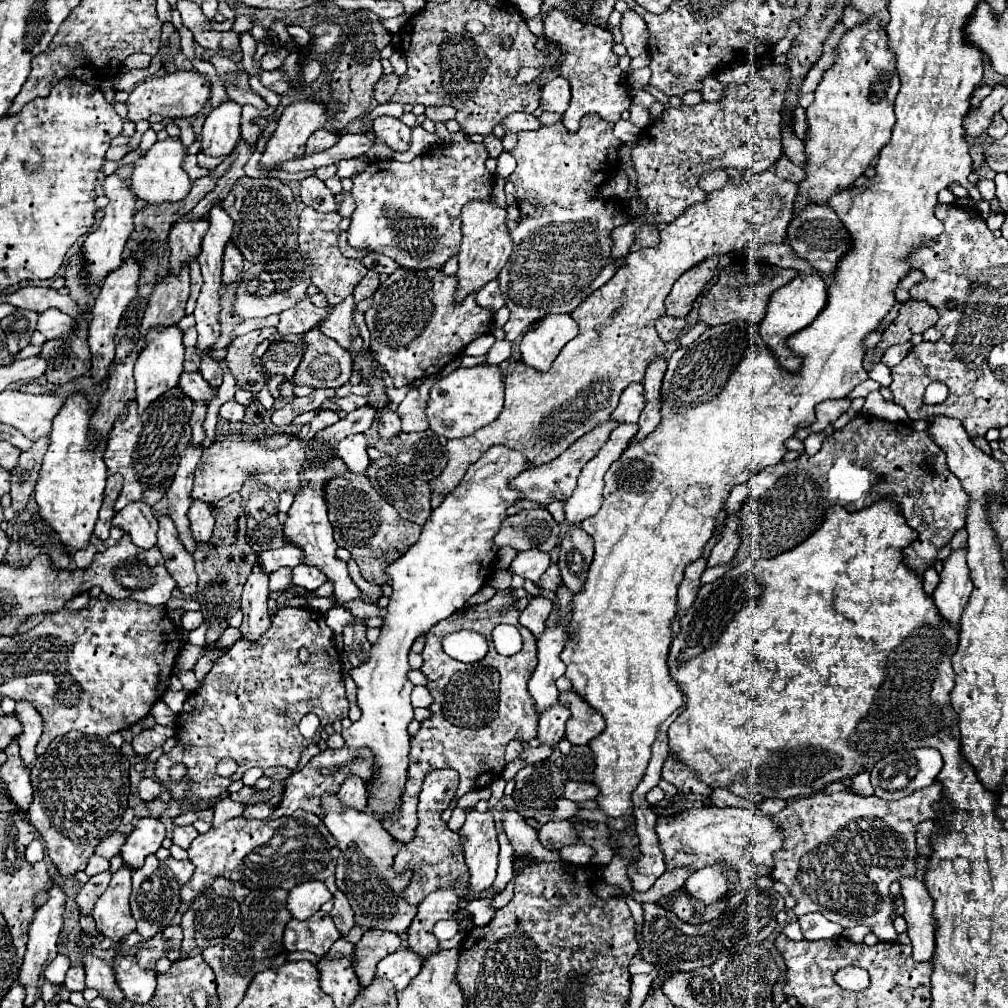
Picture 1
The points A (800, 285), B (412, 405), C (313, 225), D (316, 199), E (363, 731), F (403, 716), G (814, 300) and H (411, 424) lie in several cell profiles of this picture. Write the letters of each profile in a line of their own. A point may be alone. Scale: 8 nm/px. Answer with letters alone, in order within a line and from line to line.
A G
B H
C
D
E F

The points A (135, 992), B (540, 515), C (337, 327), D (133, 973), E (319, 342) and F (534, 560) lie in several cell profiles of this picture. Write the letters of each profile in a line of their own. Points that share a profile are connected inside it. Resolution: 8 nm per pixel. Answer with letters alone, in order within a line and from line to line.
A D
B
C
E
F

